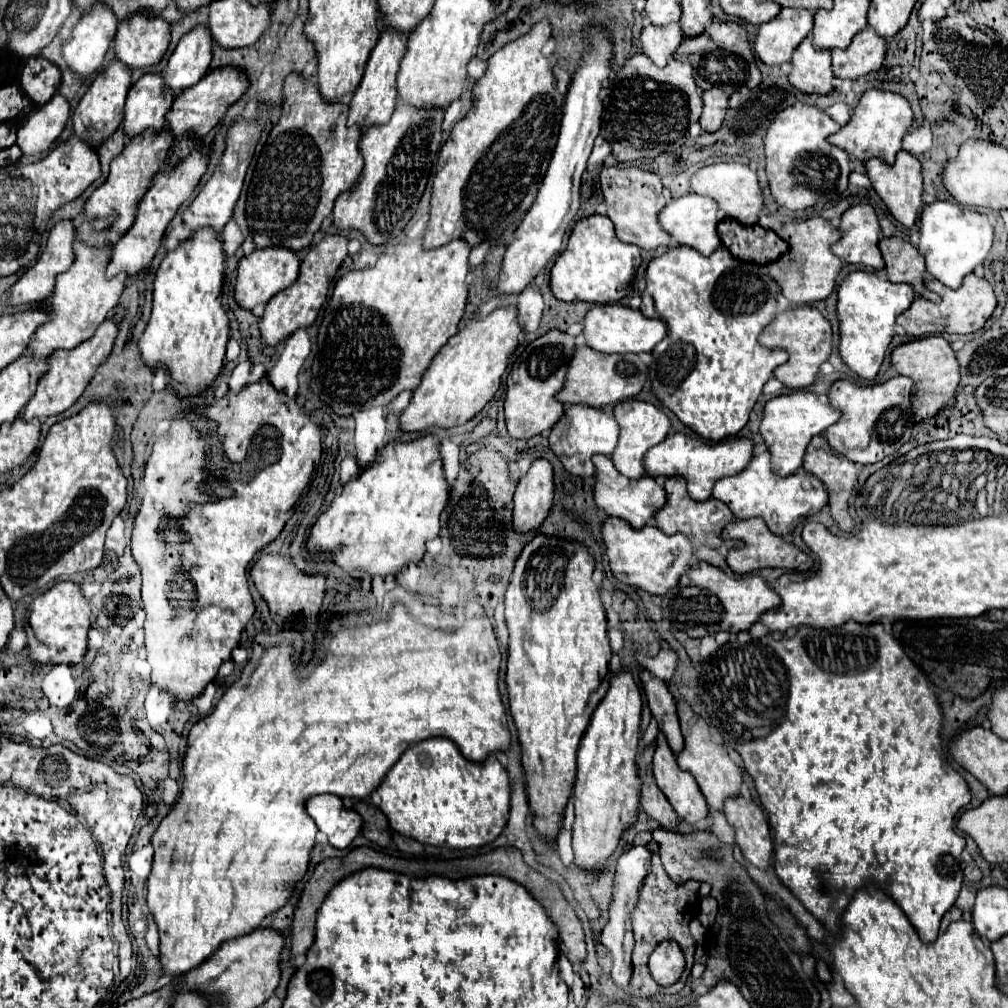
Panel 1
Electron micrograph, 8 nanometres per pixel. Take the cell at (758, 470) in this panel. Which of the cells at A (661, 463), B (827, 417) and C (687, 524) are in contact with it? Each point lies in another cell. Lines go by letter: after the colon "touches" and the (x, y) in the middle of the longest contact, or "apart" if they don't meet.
A: touches (730, 475)
B: touches (775, 472)
C: touches (727, 505)

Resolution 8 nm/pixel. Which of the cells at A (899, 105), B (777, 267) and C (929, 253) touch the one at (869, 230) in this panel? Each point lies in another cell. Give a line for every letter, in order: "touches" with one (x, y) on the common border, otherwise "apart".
A: apart
B: touches (836, 242)
C: apart

